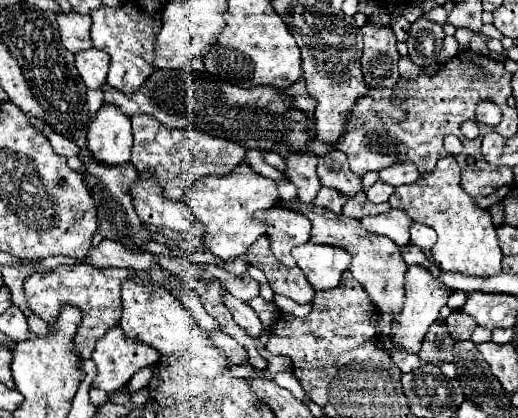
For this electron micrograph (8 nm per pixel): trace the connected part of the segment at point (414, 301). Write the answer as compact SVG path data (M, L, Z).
M408 265L408 271L406 271L406 301L404 301L404 309L402 313L394 319L394 325L392 325L392 339L398 347L410 351L410 353L418 353L420 351L420 345L422 345L422 339L428 331L428 327L438 319L438 311L440 307L446 305L450 297L450 291L446 285L438 283L430 269L422 267L422 265Z

